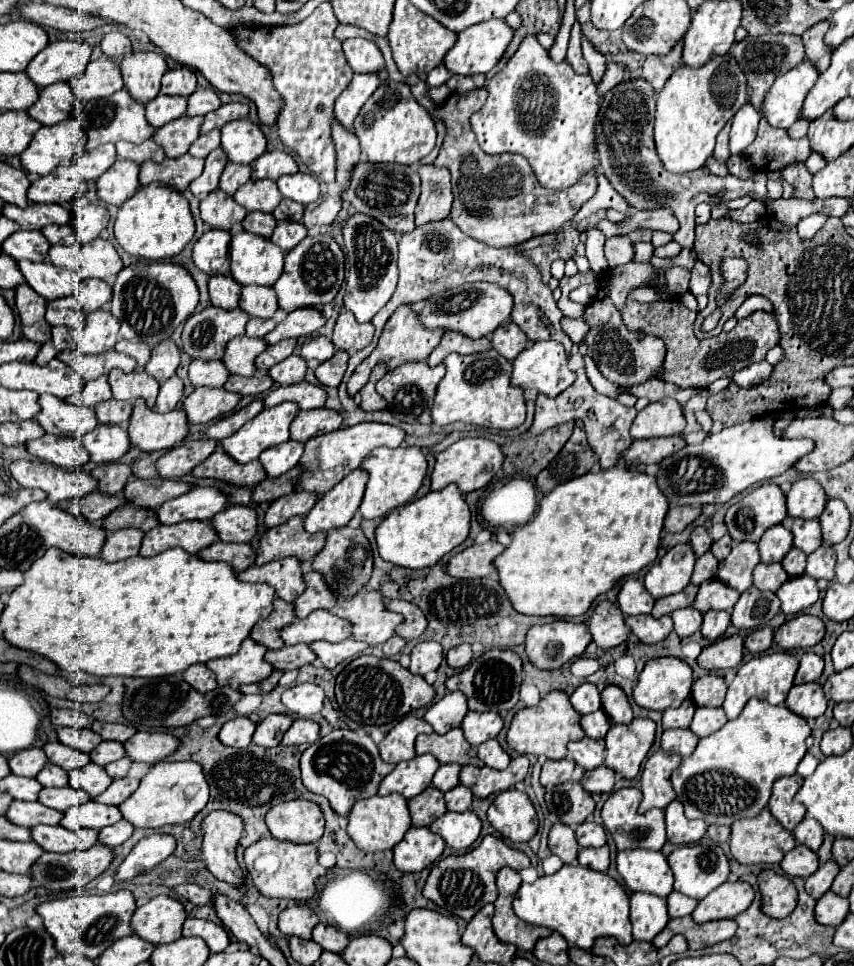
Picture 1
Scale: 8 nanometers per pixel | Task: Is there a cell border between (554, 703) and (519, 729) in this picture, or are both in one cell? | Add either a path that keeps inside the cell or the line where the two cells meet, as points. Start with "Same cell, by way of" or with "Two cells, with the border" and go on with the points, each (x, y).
Same cell, by way of (558, 714)

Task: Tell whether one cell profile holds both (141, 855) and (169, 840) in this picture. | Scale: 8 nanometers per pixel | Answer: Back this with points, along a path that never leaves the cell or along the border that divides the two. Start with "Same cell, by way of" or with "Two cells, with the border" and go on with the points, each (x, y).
Same cell, by way of (153, 848)

